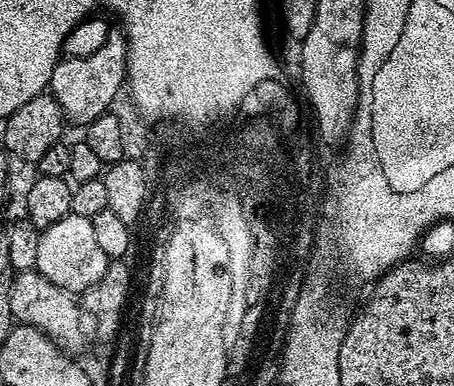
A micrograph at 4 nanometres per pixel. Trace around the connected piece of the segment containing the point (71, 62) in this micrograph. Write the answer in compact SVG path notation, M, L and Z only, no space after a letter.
M109 32L108 41L94 55L85 57L64 57L57 61L52 69L52 78L48 80L51 97L69 122L87 127L91 121L113 108L116 96L122 93L128 76L128 43L123 32Z

